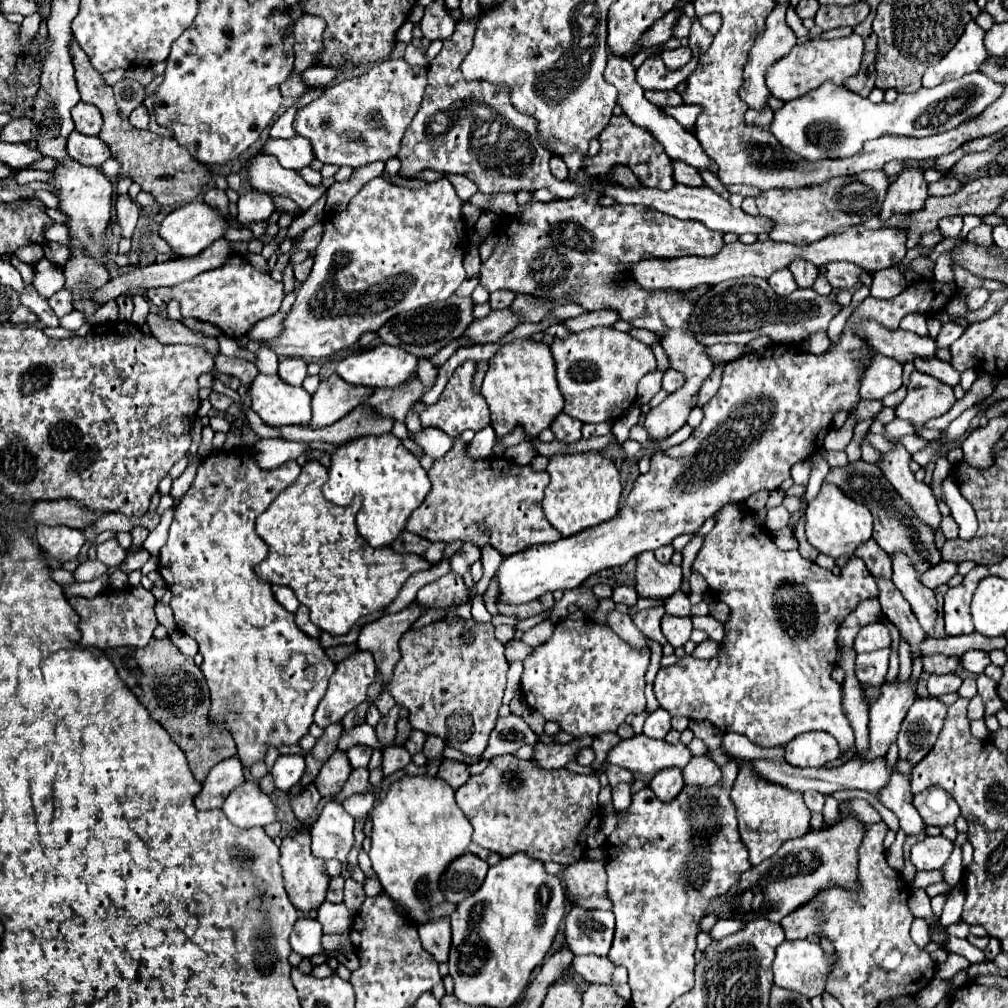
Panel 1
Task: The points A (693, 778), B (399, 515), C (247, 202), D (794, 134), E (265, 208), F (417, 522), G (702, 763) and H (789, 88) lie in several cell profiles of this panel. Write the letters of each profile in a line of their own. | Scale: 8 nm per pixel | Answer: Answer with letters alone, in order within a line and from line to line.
A G
B
C E
D
F
H

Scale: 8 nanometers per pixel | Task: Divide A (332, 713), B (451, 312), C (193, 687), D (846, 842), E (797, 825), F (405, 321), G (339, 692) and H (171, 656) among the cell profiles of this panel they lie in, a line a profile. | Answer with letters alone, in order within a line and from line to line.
A G
B F
C H
D
E

